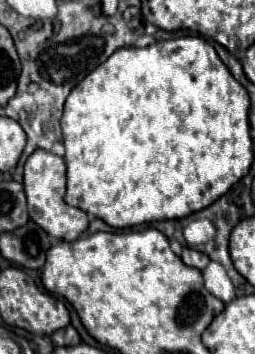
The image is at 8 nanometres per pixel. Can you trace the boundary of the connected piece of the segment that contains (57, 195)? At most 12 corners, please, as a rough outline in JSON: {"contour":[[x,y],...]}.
{"contour":[[35,150],[25,164],[31,220],[73,242],[87,214],[65,204],[63,158]]}

